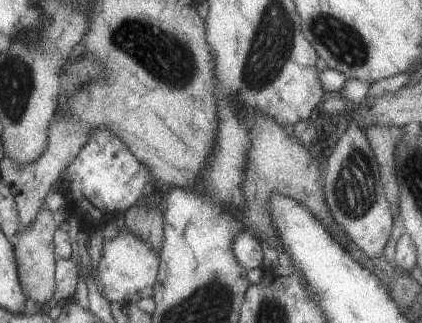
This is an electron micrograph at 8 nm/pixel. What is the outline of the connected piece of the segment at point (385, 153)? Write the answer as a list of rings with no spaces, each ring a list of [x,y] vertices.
[[[366,126],[363,129],[370,148],[374,153],[377,165],[379,166],[380,180],[384,188],[384,198],[388,200],[392,216],[396,216],[398,208],[398,186],[396,180],[396,160],[394,160],[394,146],[402,138],[401,126]]]

